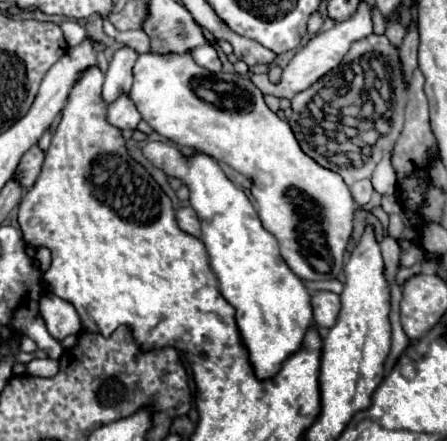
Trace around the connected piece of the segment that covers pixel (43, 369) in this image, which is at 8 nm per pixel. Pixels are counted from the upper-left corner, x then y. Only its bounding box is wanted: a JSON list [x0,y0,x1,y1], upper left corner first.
[27,357,59,377]

